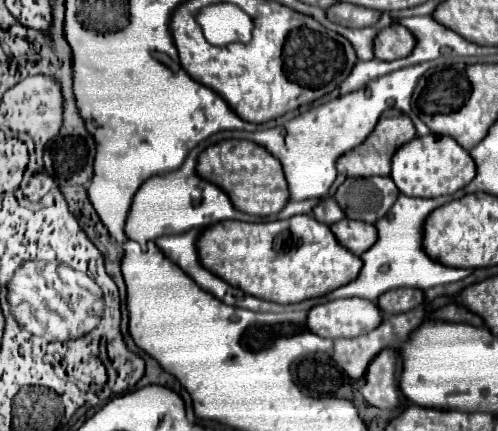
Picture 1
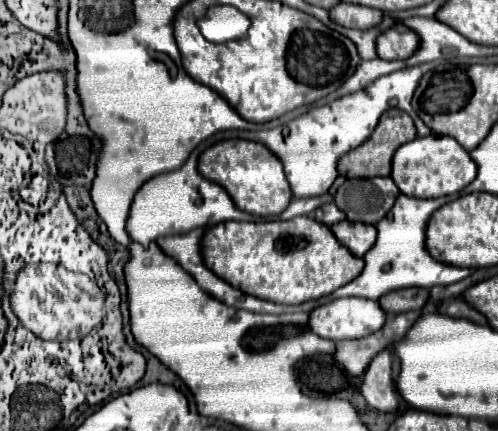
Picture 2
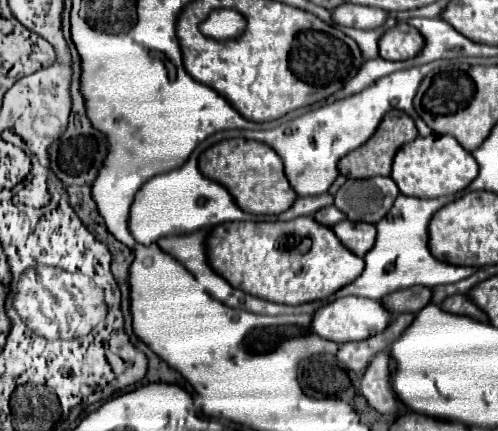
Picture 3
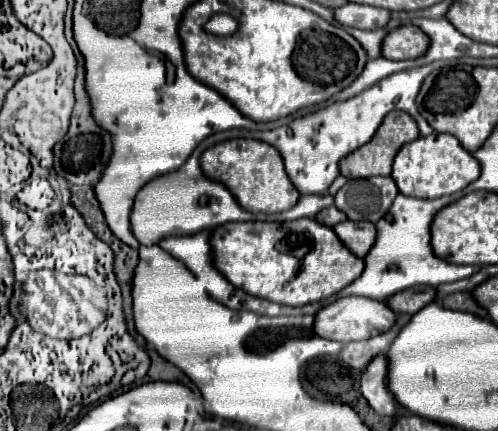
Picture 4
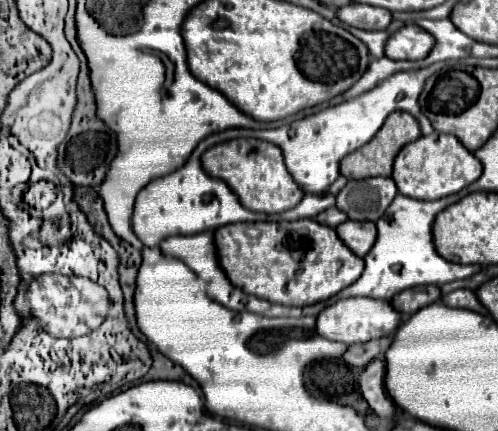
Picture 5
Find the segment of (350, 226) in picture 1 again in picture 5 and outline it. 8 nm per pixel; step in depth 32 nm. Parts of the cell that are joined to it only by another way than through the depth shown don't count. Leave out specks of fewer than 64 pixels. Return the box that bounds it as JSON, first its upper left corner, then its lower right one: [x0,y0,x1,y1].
[336,220,376,258]

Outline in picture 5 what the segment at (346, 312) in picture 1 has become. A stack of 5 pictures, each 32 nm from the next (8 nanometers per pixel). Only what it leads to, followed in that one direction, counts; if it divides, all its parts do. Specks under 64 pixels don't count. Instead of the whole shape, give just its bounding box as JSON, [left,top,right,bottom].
[316,298,402,344]

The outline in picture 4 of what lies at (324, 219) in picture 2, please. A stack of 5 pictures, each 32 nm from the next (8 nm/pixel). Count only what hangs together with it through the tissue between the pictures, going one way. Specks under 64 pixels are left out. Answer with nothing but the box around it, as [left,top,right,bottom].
[316,206,346,228]

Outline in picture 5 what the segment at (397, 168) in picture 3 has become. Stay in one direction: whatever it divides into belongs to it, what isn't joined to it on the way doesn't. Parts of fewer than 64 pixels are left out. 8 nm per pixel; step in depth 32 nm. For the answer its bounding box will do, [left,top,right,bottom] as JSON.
[394,134,482,200]

